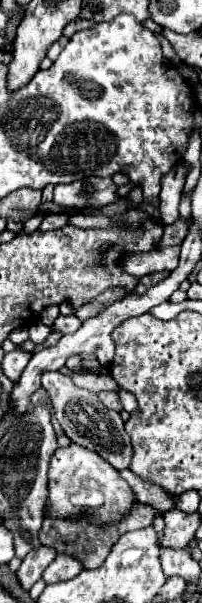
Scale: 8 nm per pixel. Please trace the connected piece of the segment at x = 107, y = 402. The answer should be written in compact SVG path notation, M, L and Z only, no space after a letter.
M104 391L104 393L100 393L100 399L102 399L104 407L122 413L122 403L120 403L120 397L116 391Z

